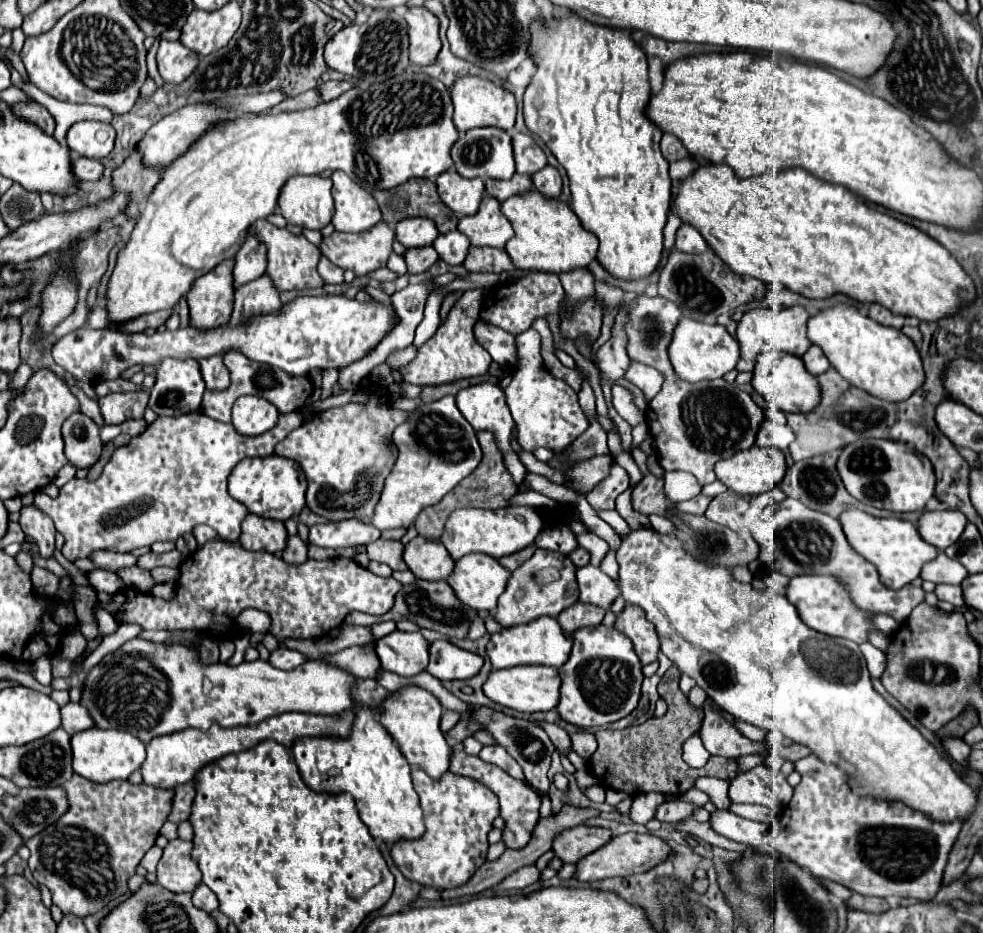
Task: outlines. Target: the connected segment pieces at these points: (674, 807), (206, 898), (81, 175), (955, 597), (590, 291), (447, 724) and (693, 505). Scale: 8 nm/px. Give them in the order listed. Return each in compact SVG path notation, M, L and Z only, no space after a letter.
M676 798L676 800L666 800L662 806L658 806L656 818L658 818L660 822L678 822L678 820L690 818L696 808L698 808L696 804L682 802L682 800L678 800L678 798Z
M200 884L194 894L192 894L192 902L196 908L204 910L204 912L212 912L218 908L218 898L216 894L206 886L206 884Z
M74 158L72 160L72 170L76 180L98 180L102 178L104 166L100 160L88 160L88 158Z
M936 584L936 588L934 588L934 594L938 596L938 600L950 602L950 604L954 604L956 608L964 606L964 598L962 598L962 590L960 590L960 586L950 586L950 584Z
M586 268L562 272L560 282L562 282L568 298L572 298L572 302L584 301L596 293L595 279Z
M444 710L442 718L440 721L440 729L443 733L446 733L446 730L450 730L456 722L460 720L460 714L458 712L452 712L452 710Z
M698 494L698 496L694 496L694 498L686 500L686 502L676 504L676 508L678 508L680 512L686 512L686 514L704 514L706 508L708 508L708 504L710 504L710 500L712 500L712 498L708 498L708 496L704 496L704 494Z

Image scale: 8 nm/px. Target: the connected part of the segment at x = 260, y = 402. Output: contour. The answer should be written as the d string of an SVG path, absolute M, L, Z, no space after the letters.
M240 396L232 408L232 424L244 436L258 436L278 422L280 412L260 396Z

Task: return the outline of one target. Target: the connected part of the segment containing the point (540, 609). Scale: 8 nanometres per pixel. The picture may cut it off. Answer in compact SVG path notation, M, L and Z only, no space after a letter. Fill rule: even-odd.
M536 550L534 556L528 562L524 562L524 566L512 572L506 584L506 590L498 600L494 620L502 628L510 628L510 626L532 622L534 618L540 618L540 616L556 618L564 608L572 606L578 600L578 586L576 586L574 572L576 572L576 566L572 566L572 560L568 556L560 552L550 552L550 550ZM546 568L556 570L558 578L552 582L540 582L540 570L546 570Z

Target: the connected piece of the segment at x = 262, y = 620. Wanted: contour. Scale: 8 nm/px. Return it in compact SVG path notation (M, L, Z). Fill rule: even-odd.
M244 610L238 616L238 626L244 632L266 632L270 626L270 616L260 610Z

